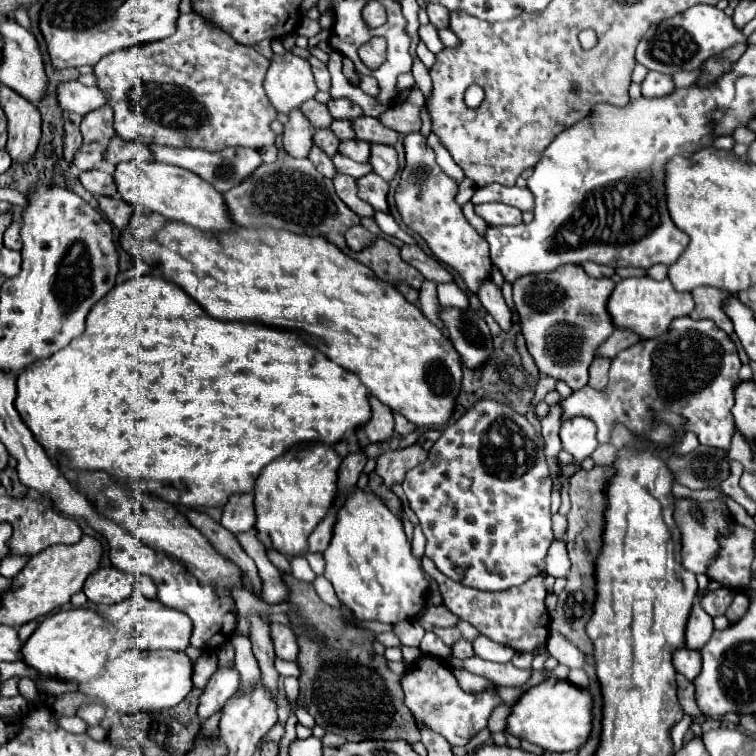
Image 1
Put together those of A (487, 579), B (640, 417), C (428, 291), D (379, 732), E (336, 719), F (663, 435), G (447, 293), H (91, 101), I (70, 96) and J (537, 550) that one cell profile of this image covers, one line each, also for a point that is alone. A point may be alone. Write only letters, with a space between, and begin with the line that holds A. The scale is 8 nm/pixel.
A J
B F
C
D E
G
H I

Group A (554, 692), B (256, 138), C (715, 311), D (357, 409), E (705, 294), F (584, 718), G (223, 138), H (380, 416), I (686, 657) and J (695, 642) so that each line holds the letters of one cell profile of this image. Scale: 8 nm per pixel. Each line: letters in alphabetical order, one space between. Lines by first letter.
A F
B G
C E
D
H
I
J

